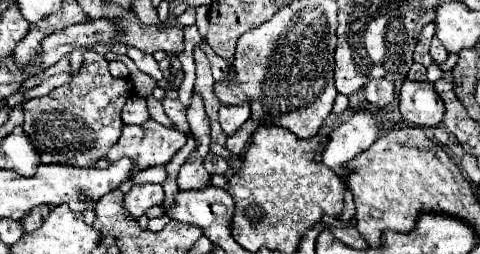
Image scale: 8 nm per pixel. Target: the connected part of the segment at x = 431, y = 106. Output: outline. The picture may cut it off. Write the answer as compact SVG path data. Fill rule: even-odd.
M404 79L400 89L400 113L418 127L436 127L444 115L444 103L430 81Z

